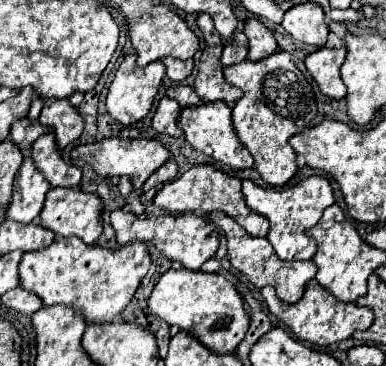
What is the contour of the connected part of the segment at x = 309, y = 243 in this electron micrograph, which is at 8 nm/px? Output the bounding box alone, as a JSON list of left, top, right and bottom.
[243,176,335,260]

